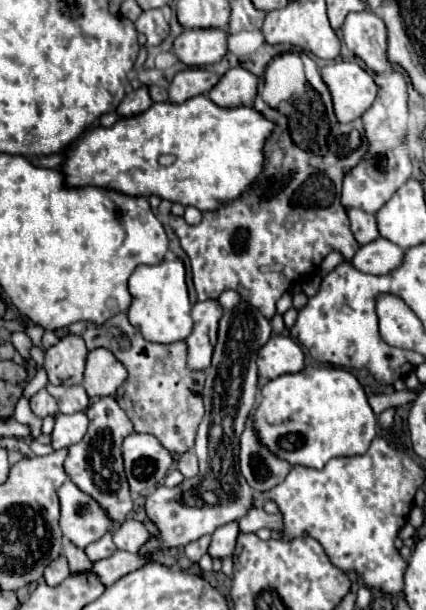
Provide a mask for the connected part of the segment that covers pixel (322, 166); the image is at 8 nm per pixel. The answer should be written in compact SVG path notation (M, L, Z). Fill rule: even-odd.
M304 65L304 69L308 79L306 93L294 101L292 105L294 111L290 115L284 117L280 115L276 123L276 131L268 139L266 163L264 163L266 167L260 173L258 181L246 193L242 193L238 201L232 201L230 205L222 205L222 209L204 213L198 225L188 225L182 217L174 217L174 215L170 217L170 225L176 231L180 245L190 257L192 281L200 301L216 299L224 289L234 289L242 295L244 301L254 305L266 319L272 319L276 313L276 301L282 297L284 291L288 291L290 285L294 285L292 281L306 279L312 271L320 267L322 259L330 251L340 251L344 259L350 261L354 253L360 249L360 245L356 243L350 231L346 209L342 209L340 205L340 191L342 191L342 177L352 167L356 167L358 161L362 161L362 157L368 153L368 141L366 141L362 117L346 125L338 123L332 109L330 93L320 77L318 67L308 69Z

